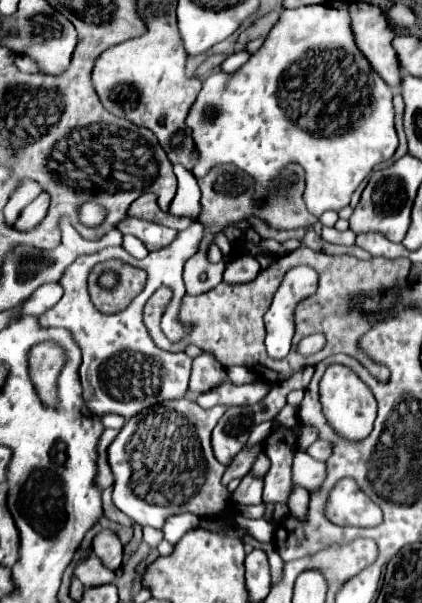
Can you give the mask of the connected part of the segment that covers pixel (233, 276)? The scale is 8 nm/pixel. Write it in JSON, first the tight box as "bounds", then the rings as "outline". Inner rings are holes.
{"bounds":[224,255,260,283],"outline":[[[236,255],[232,261],[228,261],[224,271],[226,283],[246,283],[252,281],[260,271],[258,261],[252,255]]]}

